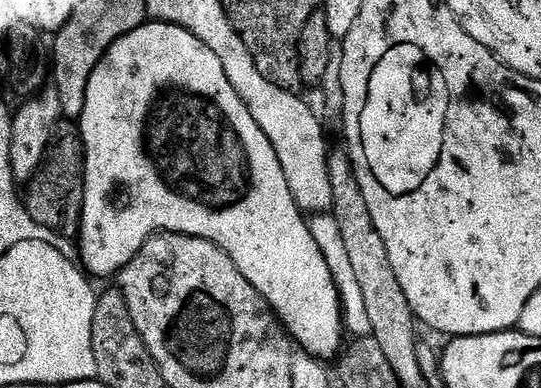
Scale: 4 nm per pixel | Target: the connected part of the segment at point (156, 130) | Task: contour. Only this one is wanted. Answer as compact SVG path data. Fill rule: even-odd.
M147 21L140 28L136 28L131 34L126 34L120 40L116 40L116 44L112 44L112 48L100 60L100 64L92 72L92 76L88 80L88 92L84 100L84 112L80 119L82 131L80 137L84 145L86 145L86 191L84 192L84 208L82 209L82 228L80 231L80 243L82 242L82 262L87 275L98 278L110 278L121 274L122 269L132 261L133 258L140 252L140 248L148 239L154 237L155 234L163 232L168 234L187 234L193 238L203 238L212 244L216 244L225 252L232 260L232 264L236 264L236 268L240 268L240 272L244 272L244 280L248 280L248 284L252 284L252 288L256 288L256 292L260 292L260 296L264 296L264 300L268 300L268 304L274 310L274 315L280 319L283 326L286 328L286 333L290 335L291 339L299 347L314 348L310 346L338 346L343 345L342 338L344 339L344 327L342 324L342 305L340 304L340 296L336 284L332 280L332 272L328 272L328 260L324 260L324 252L320 252L320 248L316 245L316 240L312 236L312 232L308 228L307 215L303 213L301 208L296 204L296 200L292 198L292 191L288 188L288 183L284 178L284 171L280 166L280 161L277 159L277 154L273 150L272 144L269 142L268 137L261 131L259 124L252 118L252 112L248 112L248 108L244 104L244 100L240 100L240 96L236 92L236 88L232 88L232 84L228 80L228 76L224 72L224 64L220 64L220 59L217 58L216 52L212 52L212 48L208 48L196 36L192 36L192 32L188 32L184 28L180 28L172 23L160 21Z

